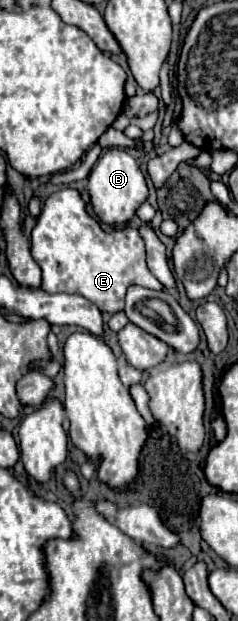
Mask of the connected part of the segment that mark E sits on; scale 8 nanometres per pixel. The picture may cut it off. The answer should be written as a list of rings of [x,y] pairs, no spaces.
[[[62,189],[44,201],[36,227],[32,229],[30,249],[42,269],[42,289],[46,293],[78,293],[94,303],[102,313],[124,309],[128,285],[164,289],[148,271],[144,239],[138,229],[102,229],[102,223],[86,213],[86,205],[76,189]]]

